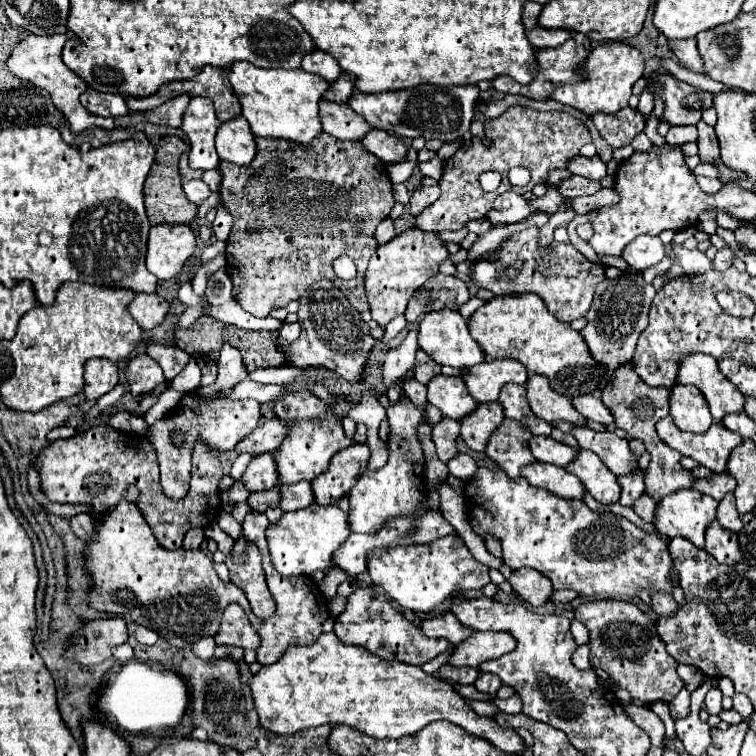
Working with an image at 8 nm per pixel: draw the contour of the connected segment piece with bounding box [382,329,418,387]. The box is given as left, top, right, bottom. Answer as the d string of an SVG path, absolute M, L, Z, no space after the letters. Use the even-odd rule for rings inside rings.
M410 329L406 339L396 349L388 349L386 361L382 367L386 387L394 385L408 369L414 367L414 359L416 359L416 351L418 351L418 339L416 337L418 337L418 329Z

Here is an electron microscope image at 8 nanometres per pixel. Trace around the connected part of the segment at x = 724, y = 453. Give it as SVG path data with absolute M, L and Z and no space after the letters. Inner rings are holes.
M668 415L656 425L656 431L660 439L664 439L664 443L668 443L672 449L696 459L700 465L714 473L724 473L730 453L742 445L740 435L732 435L732 431L728 431L722 423L712 423L706 433L692 435L678 429Z

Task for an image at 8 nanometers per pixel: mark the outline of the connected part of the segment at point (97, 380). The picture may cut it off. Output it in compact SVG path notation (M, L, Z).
M90 359L84 371L84 395L90 401L98 401L102 395L118 385L118 365L106 359Z

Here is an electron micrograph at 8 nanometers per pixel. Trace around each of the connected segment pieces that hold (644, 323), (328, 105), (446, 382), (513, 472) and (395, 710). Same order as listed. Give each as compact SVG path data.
M618 277L618 279L604 279L596 289L596 299L586 315L588 325L582 329L582 337L588 343L594 359L606 365L610 375L620 363L630 361L632 351L636 349L638 335L648 327L648 311L652 307L656 289L644 283L642 277Z
M322 99L320 117L322 117L324 131L336 139L362 141L372 131L366 119L356 115L356 111L352 111L348 105L340 107L338 103L332 103L326 99Z
M436 375L428 383L428 401L442 411L444 417L462 421L472 411L476 411L478 401L468 393L466 383L460 377Z
M504 419L502 427L498 427L486 447L486 455L496 461L498 467L506 471L510 479L518 479L520 471L526 465L536 463L530 451L532 433L516 423L514 419Z
M322 633L318 643L312 647L290 647L284 653L284 659L280 659L280 663L262 667L254 675L250 689L252 689L256 711L260 715L260 723L278 735L292 735L300 729L318 727L318 725L326 725L326 723L330 723L330 725L344 723L344 725L350 725L370 737L376 737L376 739L386 739L386 737L398 739L404 735L418 733L422 727L444 719L444 721L450 721L450 723L462 727L464 731L468 731L476 737L488 739L494 747L498 747L506 753L524 753L526 751L524 739L514 729L504 729L494 719L478 715L468 705L468 701L448 681L428 675L422 671L422 667L416 667L416 665L408 665L408 663L400 663L400 661L384 661L384 659L372 655L364 647L342 645L334 633Z

